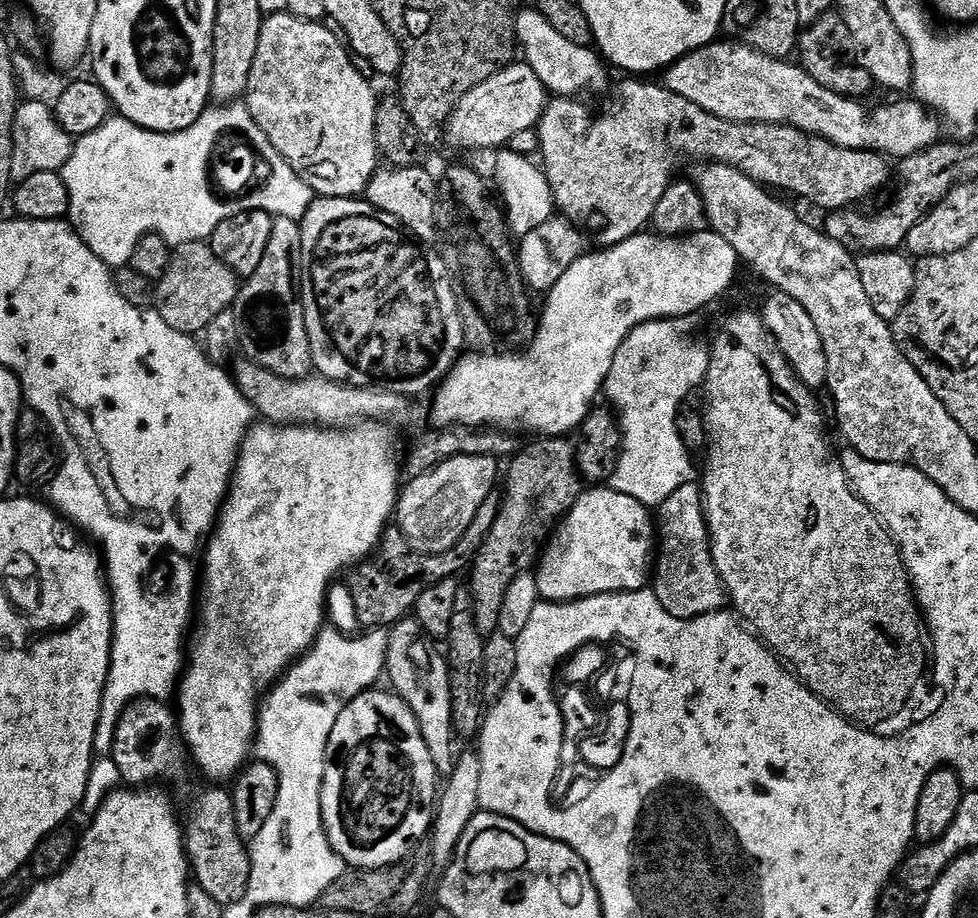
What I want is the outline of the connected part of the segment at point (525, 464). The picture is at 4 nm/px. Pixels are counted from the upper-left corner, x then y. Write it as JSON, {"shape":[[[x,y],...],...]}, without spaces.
{"shape":[[[536,438],[533,441],[525,452],[523,449],[511,457],[508,493],[503,493],[498,518],[470,569],[472,613],[478,630],[486,638],[500,630],[506,590],[510,590],[514,578],[531,573],[537,567],[542,549],[582,491],[573,441],[568,438]]]}

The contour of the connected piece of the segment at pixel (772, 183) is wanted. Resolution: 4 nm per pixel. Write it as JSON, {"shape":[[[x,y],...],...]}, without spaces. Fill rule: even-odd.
{"shape":[[[624,78],[616,88],[616,105],[595,116],[580,98],[552,98],[540,119],[540,156],[546,178],[550,182],[554,208],[559,215],[585,233],[596,235],[597,245],[613,248],[626,242],[626,238],[639,236],[652,223],[654,210],[662,202],[668,185],[673,183],[672,171],[676,156],[689,156],[695,162],[725,164],[749,176],[757,184],[769,189],[781,188],[793,192],[823,210],[837,207],[836,199],[848,202],[855,192],[864,192],[866,182],[876,175],[876,166],[882,159],[879,152],[855,152],[853,148],[840,148],[820,136],[809,135],[789,124],[747,124],[730,122],[694,106],[682,94],[674,94],[663,83],[647,84],[644,78]]]}

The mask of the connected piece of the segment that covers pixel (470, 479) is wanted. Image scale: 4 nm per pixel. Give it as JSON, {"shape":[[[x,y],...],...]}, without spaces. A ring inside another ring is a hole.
{"shape":[[[455,456],[426,474],[411,477],[403,485],[394,513],[409,545],[417,552],[449,552],[474,522],[478,506],[497,487],[496,464],[495,456]]]}

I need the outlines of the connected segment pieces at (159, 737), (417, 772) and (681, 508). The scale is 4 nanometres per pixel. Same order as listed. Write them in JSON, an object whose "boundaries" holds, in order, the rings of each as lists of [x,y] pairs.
{"boundaries":[[[[145,698],[134,700],[124,707],[124,713],[118,718],[114,738],[112,739],[112,751],[110,757],[117,764],[120,771],[120,779],[128,786],[152,786],[156,780],[180,780],[190,768],[190,756],[182,743],[182,737],[178,727],[177,717],[168,709],[169,705],[163,700]]],[[[369,690],[362,692],[358,698],[354,698],[338,714],[338,722],[334,722],[334,730],[330,730],[330,742],[326,746],[326,762],[324,763],[324,781],[320,791],[320,809],[322,810],[322,822],[324,833],[328,835],[328,841],[333,850],[340,855],[340,859],[352,870],[367,870],[370,868],[388,868],[403,860],[405,856],[413,851],[412,843],[429,835],[436,811],[438,799],[438,773],[434,766],[434,758],[430,758],[430,750],[426,750],[426,738],[422,738],[422,730],[418,730],[418,718],[406,706],[401,696],[395,691],[380,692],[381,690]]],[[[699,483],[678,486],[678,490],[658,506],[658,536],[658,559],[654,564],[654,591],[658,602],[662,602],[664,609],[674,614],[674,618],[683,620],[721,611],[730,597],[712,561],[712,542]]]]}

